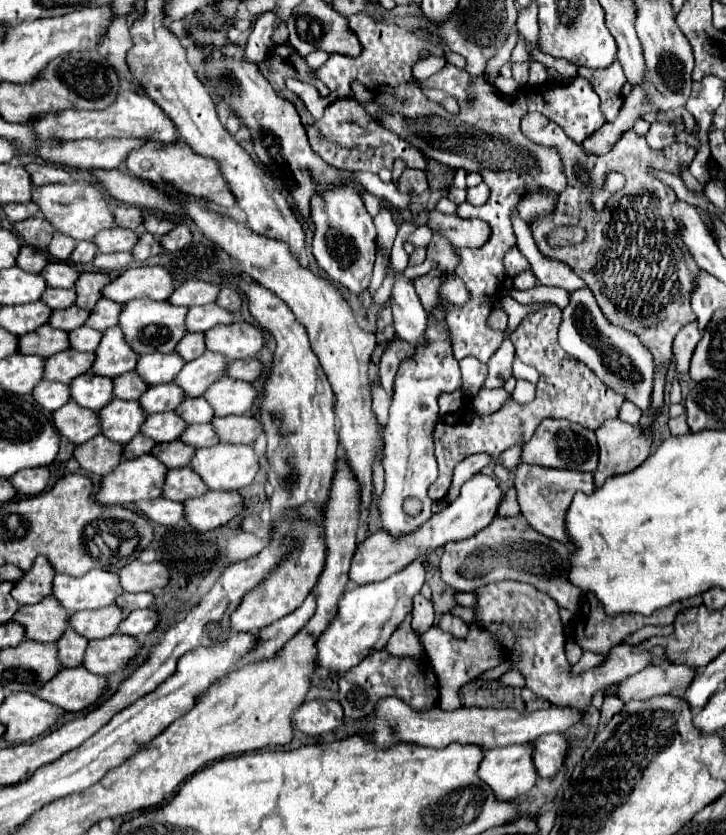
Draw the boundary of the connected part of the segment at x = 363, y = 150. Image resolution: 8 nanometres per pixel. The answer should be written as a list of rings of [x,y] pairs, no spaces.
[[[338,98],[326,106],[326,112],[320,120],[314,120],[310,112],[304,106],[296,106],[302,118],[302,124],[306,128],[310,148],[318,152],[328,164],[342,170],[368,170],[378,174],[382,166],[392,168],[392,162],[396,158],[404,160],[410,168],[424,168],[426,158],[422,152],[418,152],[410,142],[396,136],[392,130],[380,126],[354,98]]]

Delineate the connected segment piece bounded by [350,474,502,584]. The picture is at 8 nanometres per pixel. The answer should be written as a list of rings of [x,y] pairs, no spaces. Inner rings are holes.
[[[476,474],[462,486],[460,496],[454,502],[450,502],[446,508],[436,512],[426,524],[416,528],[412,534],[394,538],[388,532],[380,530],[376,534],[368,536],[366,542],[362,542],[354,552],[352,566],[350,566],[350,580],[354,580],[356,584],[370,584],[370,582],[386,580],[388,576],[406,568],[418,556],[428,556],[430,552],[434,552],[440,546],[446,546],[448,542],[466,540],[474,534],[478,534],[482,528],[486,528],[494,520],[500,500],[502,500],[502,492],[496,486],[496,480],[488,478],[484,474]]]

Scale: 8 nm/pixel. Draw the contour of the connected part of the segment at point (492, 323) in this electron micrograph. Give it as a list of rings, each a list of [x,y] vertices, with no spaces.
[[[492,310],[490,316],[488,316],[488,326],[494,328],[494,330],[506,330],[506,324],[508,324],[508,316],[504,310]]]

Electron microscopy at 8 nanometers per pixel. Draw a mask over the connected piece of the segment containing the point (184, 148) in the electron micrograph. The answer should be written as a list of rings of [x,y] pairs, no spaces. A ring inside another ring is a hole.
[[[176,140],[170,144],[147,142],[128,156],[126,166],[128,166],[128,172],[138,178],[150,180],[154,184],[172,184],[178,190],[192,194],[194,198],[208,198],[208,202],[216,202],[216,206],[224,206],[224,210],[230,210],[236,206],[236,198],[228,190],[226,180],[222,178],[220,164],[214,158],[196,154],[190,148],[190,144],[186,144],[184,140]]]

